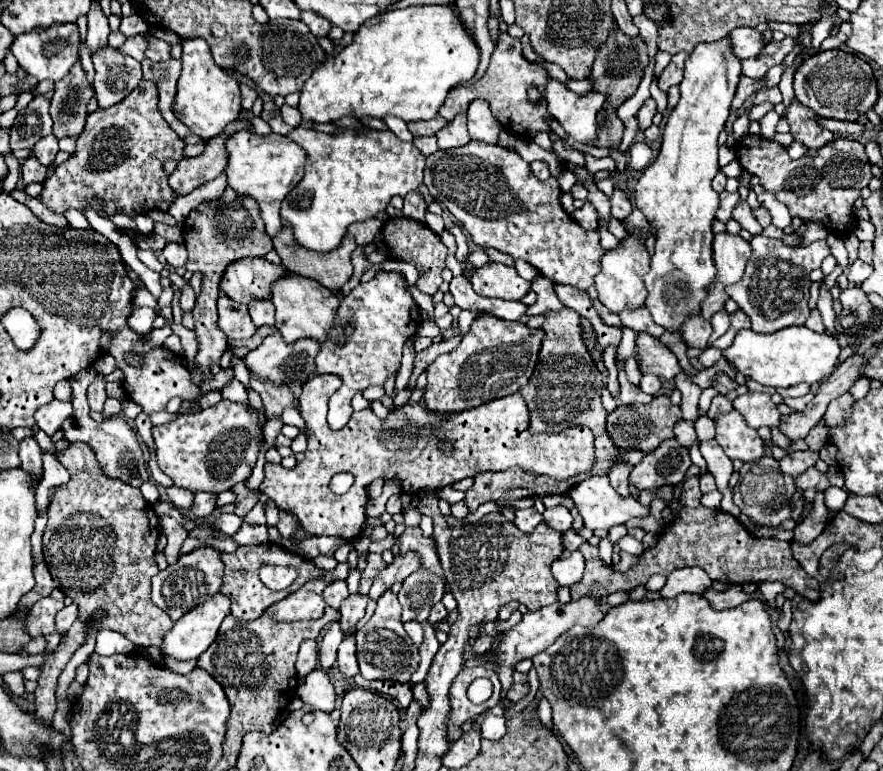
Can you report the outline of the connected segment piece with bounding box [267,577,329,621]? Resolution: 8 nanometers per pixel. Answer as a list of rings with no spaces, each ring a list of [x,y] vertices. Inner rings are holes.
[[[329,577],[323,581],[307,581],[297,593],[291,593],[283,601],[271,605],[267,609],[267,615],[275,621],[301,621],[301,619],[319,619],[323,617],[325,601],[323,601],[323,589],[329,583]]]

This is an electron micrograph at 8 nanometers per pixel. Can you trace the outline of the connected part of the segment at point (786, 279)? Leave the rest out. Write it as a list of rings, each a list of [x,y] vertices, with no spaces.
[[[757,235],[751,239],[753,255],[747,261],[743,281],[727,287],[727,295],[747,313],[755,333],[775,333],[783,327],[803,325],[809,317],[809,273],[821,267],[821,261],[829,255],[825,241],[815,241],[809,247],[787,247],[777,239]]]

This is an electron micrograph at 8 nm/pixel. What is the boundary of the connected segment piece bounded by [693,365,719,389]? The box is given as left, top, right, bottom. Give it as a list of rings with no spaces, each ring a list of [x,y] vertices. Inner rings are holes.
[[[715,365],[715,367],[711,367],[711,369],[701,369],[699,375],[693,377],[693,381],[695,381],[701,389],[709,387],[709,385],[711,385],[711,379],[713,379],[713,375],[715,375],[715,369],[719,369],[719,365]]]

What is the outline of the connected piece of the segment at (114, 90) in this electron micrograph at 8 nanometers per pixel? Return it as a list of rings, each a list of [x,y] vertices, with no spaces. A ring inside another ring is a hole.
[[[101,47],[91,53],[95,65],[95,95],[101,109],[123,101],[141,81],[141,63],[115,47]]]

